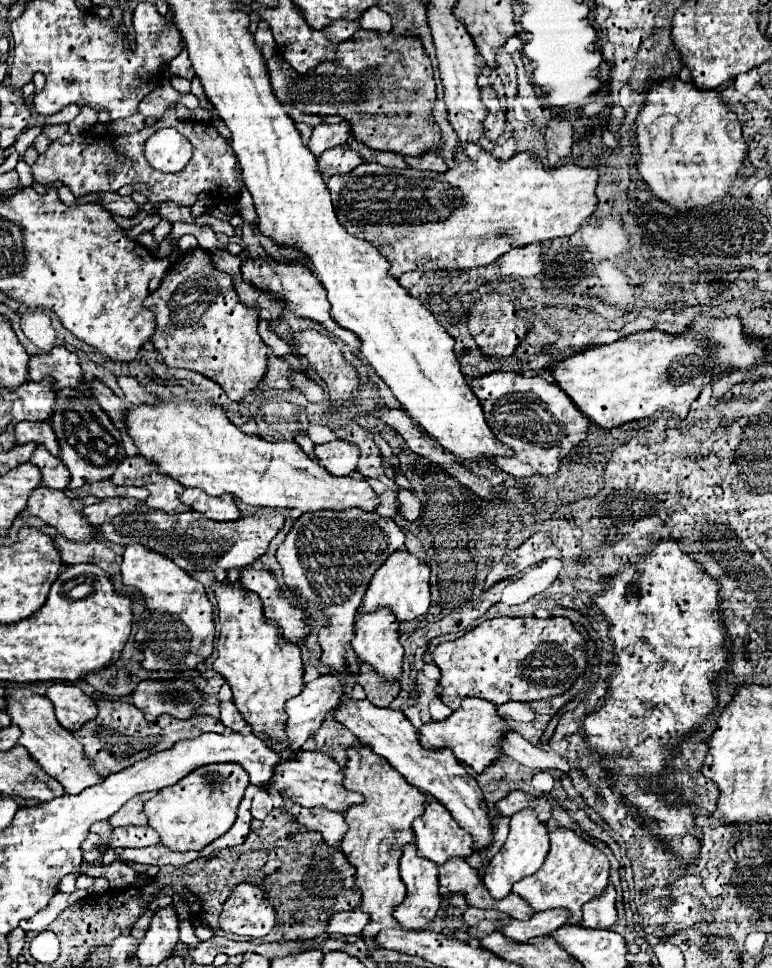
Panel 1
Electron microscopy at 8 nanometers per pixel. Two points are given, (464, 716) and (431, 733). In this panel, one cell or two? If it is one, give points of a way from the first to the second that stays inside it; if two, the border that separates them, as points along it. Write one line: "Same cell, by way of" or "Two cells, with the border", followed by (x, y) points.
Same cell, by way of (455, 719)

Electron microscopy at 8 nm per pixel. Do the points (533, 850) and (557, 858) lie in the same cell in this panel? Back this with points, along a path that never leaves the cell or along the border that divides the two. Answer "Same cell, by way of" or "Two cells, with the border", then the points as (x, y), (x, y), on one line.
Two cells, with the border (512, 893), (513, 885), (516, 882), (531, 876), (544, 864), (550, 849), (549, 832)

